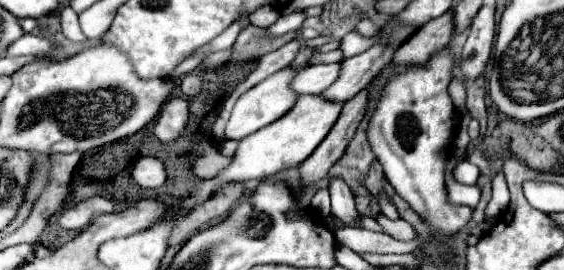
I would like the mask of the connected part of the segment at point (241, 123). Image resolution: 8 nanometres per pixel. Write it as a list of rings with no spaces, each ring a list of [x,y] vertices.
[[[307,60],[305,64],[299,64],[299,66],[287,66],[281,72],[277,72],[277,74],[269,76],[267,80],[263,80],[261,84],[257,84],[255,88],[251,88],[249,92],[245,92],[237,100],[237,104],[235,104],[233,112],[231,112],[231,118],[229,118],[227,128],[225,128],[225,138],[229,138],[229,140],[241,140],[241,138],[245,138],[245,136],[261,130],[263,126],[279,120],[281,116],[285,116],[285,112],[289,112],[289,108],[293,108],[293,104],[301,96],[297,92],[291,92],[291,80],[293,80],[293,76],[297,76],[297,72],[301,68],[307,68],[307,66],[311,66],[311,60]]]

